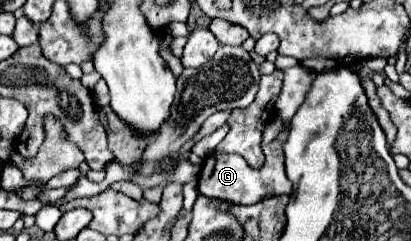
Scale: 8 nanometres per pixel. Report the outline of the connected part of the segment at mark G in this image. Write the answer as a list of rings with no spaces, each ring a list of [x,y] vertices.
[[[272,140],[266,144],[266,162],[260,170],[250,168],[242,156],[236,154],[210,154],[204,160],[202,174],[198,180],[198,190],[206,196],[222,198],[232,204],[256,204],[264,198],[270,196],[280,196],[280,194],[292,194],[292,182],[288,182],[284,174],[284,150],[282,150],[280,140]]]

